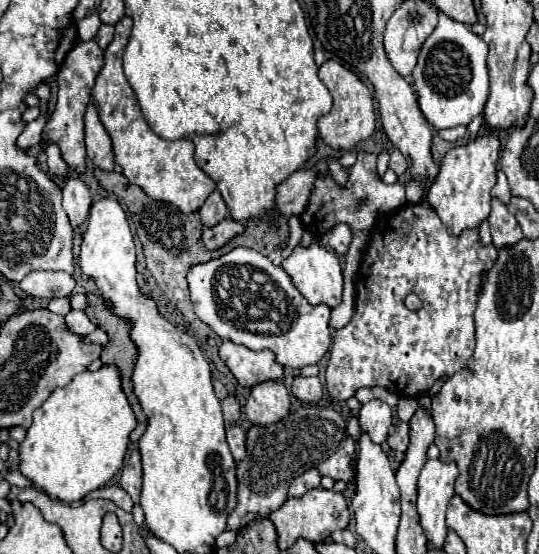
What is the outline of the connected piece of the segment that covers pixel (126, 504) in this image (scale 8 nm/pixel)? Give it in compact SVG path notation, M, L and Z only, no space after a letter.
M104 486L104 488L100 488L100 490L90 492L83 500L88 501L99 498L112 500L118 508L122 508L122 510L126 510L126 512L132 512L132 506L134 506L132 500L130 500L130 496L128 496L120 486Z

